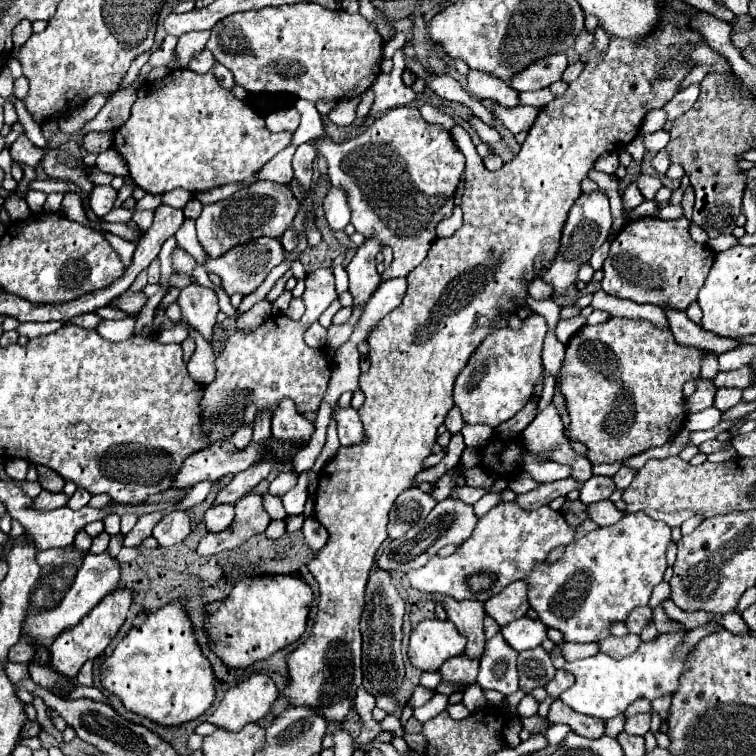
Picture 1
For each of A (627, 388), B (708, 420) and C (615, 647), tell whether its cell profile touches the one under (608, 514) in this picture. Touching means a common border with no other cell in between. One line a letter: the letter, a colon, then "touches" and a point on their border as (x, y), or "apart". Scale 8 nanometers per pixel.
A: apart
B: apart
C: apart

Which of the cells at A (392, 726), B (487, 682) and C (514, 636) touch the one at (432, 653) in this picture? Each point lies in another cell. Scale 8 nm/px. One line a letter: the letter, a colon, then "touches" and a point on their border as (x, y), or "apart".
A: apart
B: apart
C: apart

